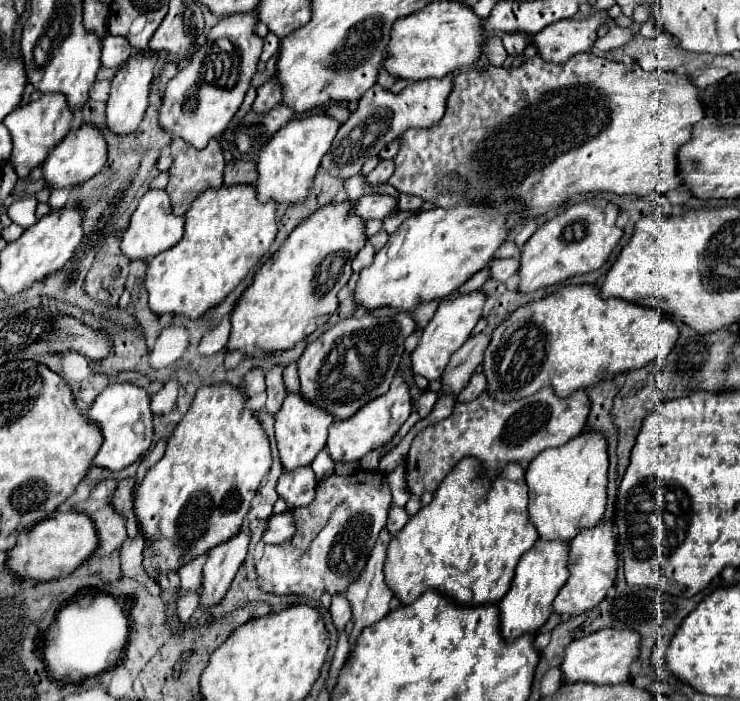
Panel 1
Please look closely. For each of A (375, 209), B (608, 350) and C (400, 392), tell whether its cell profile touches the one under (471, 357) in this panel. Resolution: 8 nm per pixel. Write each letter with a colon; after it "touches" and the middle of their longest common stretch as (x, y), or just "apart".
A: apart
B: touches (486, 346)
C: apart

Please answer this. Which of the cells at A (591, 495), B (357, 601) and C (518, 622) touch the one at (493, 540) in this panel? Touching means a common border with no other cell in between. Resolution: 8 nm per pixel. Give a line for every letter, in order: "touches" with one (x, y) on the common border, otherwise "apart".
A: touches (527, 504)
B: touches (383, 568)
C: touches (515, 569)

